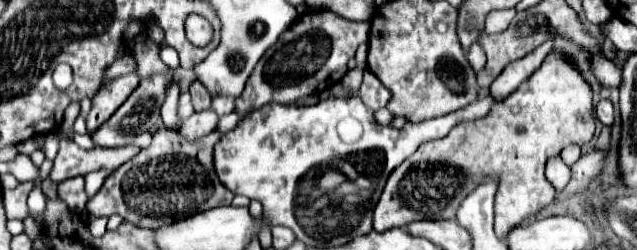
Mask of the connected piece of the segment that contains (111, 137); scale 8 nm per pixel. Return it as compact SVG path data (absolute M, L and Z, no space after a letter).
M151 75L147 79L141 79L139 87L133 91L133 95L115 111L115 115L111 115L109 121L105 121L103 125L99 125L93 133L91 133L91 139L95 145L99 147L125 147L125 145L131 145L133 139L145 131L153 131L159 121L161 121L161 115L159 115L159 109L161 109L161 103L165 99L165 89L171 81L171 75Z

